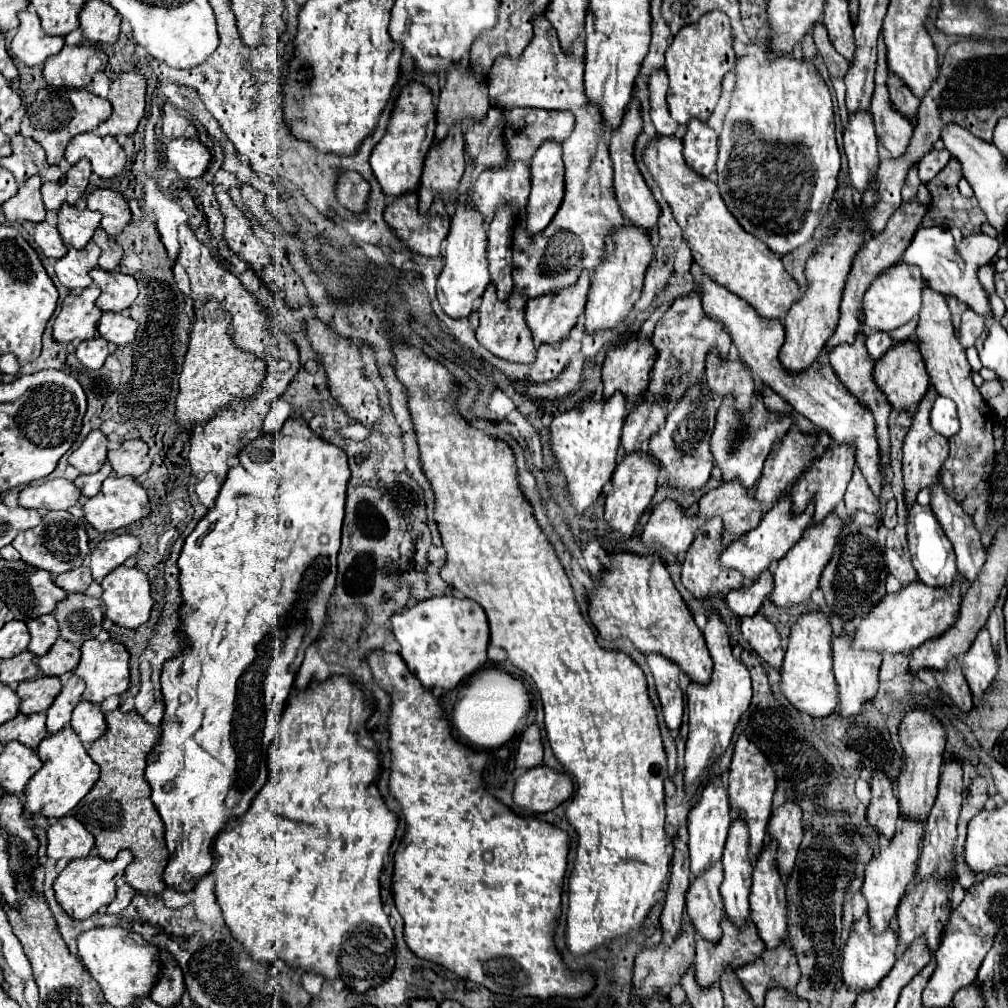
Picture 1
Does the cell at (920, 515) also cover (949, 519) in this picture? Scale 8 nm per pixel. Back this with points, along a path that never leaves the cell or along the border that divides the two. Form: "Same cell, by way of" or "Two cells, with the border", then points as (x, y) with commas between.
Two cells, with the border (930, 505), (940, 526), (942, 526), (946, 536), (948, 536), (948, 540), (952, 543), (955, 555), (957, 556), (959, 575)

